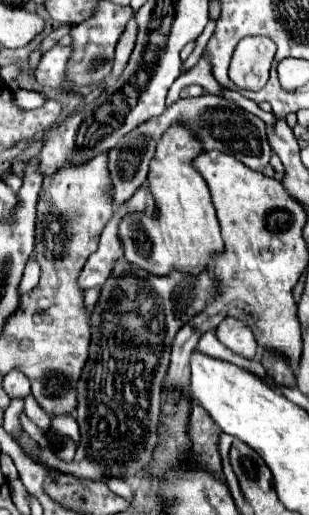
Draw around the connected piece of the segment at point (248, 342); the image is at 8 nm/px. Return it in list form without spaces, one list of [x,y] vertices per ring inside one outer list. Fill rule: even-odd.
[[[234,317],[222,319],[222,323],[216,327],[216,337],[234,353],[238,353],[246,359],[254,359],[258,345],[256,345],[256,339],[254,339],[250,327],[246,327],[242,321],[238,321]]]

